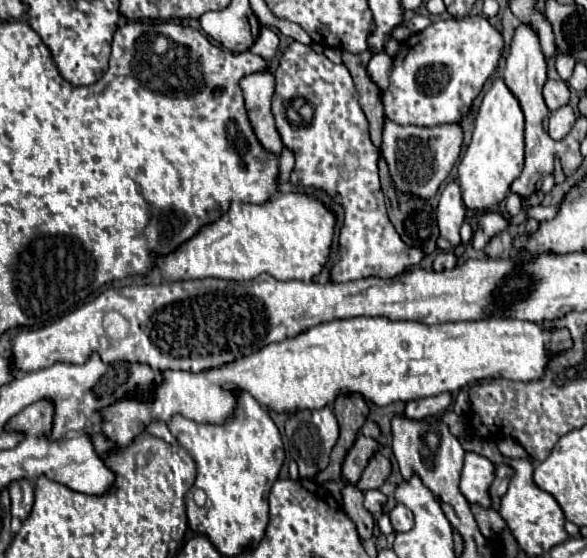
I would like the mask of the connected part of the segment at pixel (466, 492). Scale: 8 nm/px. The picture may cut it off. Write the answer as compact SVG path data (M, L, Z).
M468 451L466 459L464 459L462 473L460 473L460 491L462 491L462 495L470 503L490 507L492 499L490 499L488 487L494 481L494 471L496 471L496 465L490 459L486 459L484 455Z

